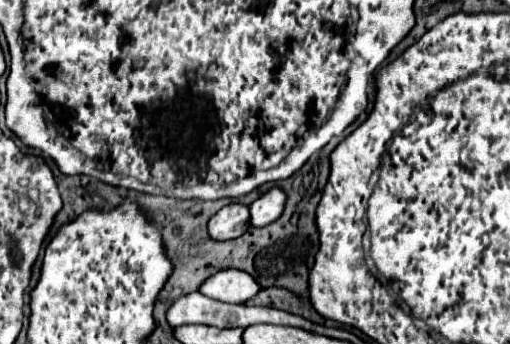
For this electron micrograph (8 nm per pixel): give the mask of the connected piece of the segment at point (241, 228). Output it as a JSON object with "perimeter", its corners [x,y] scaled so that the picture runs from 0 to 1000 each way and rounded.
{"perimeter":[[[449,590],[410,637],[406,672],[422,701],[445,701],[476,683],[488,666],[488,602],[473,590]]]}

